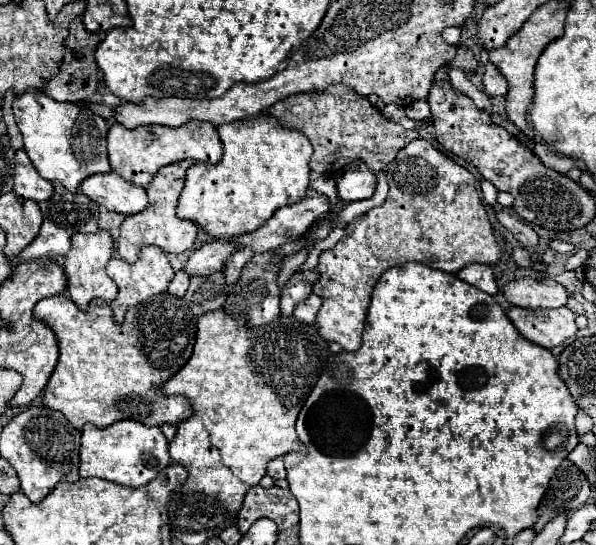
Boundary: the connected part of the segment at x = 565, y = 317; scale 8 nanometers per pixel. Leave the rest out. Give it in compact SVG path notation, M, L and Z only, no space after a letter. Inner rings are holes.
M511 308L507 312L515 328L531 342L541 344L543 348L553 348L577 334L575 312L569 308L555 310L529 310L529 308Z

